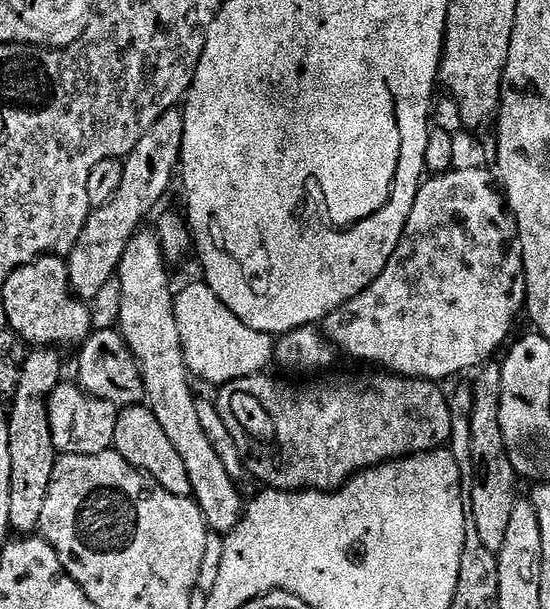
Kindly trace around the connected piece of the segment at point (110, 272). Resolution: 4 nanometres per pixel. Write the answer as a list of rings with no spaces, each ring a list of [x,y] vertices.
[[[181,107],[168,110],[156,123],[153,124],[140,138],[140,142],[129,156],[124,160],[124,178],[120,182],[120,190],[112,202],[108,202],[103,208],[95,208],[90,213],[84,230],[80,230],[80,238],[74,249],[70,251],[68,263],[70,265],[70,287],[73,295],[79,300],[94,302],[94,299],[106,288],[106,283],[115,279],[120,262],[124,258],[124,250],[128,250],[128,242],[143,227],[146,215],[161,202],[170,188],[170,183],[175,183],[176,173],[180,168],[182,158],[182,143],[184,142],[184,112]]]

